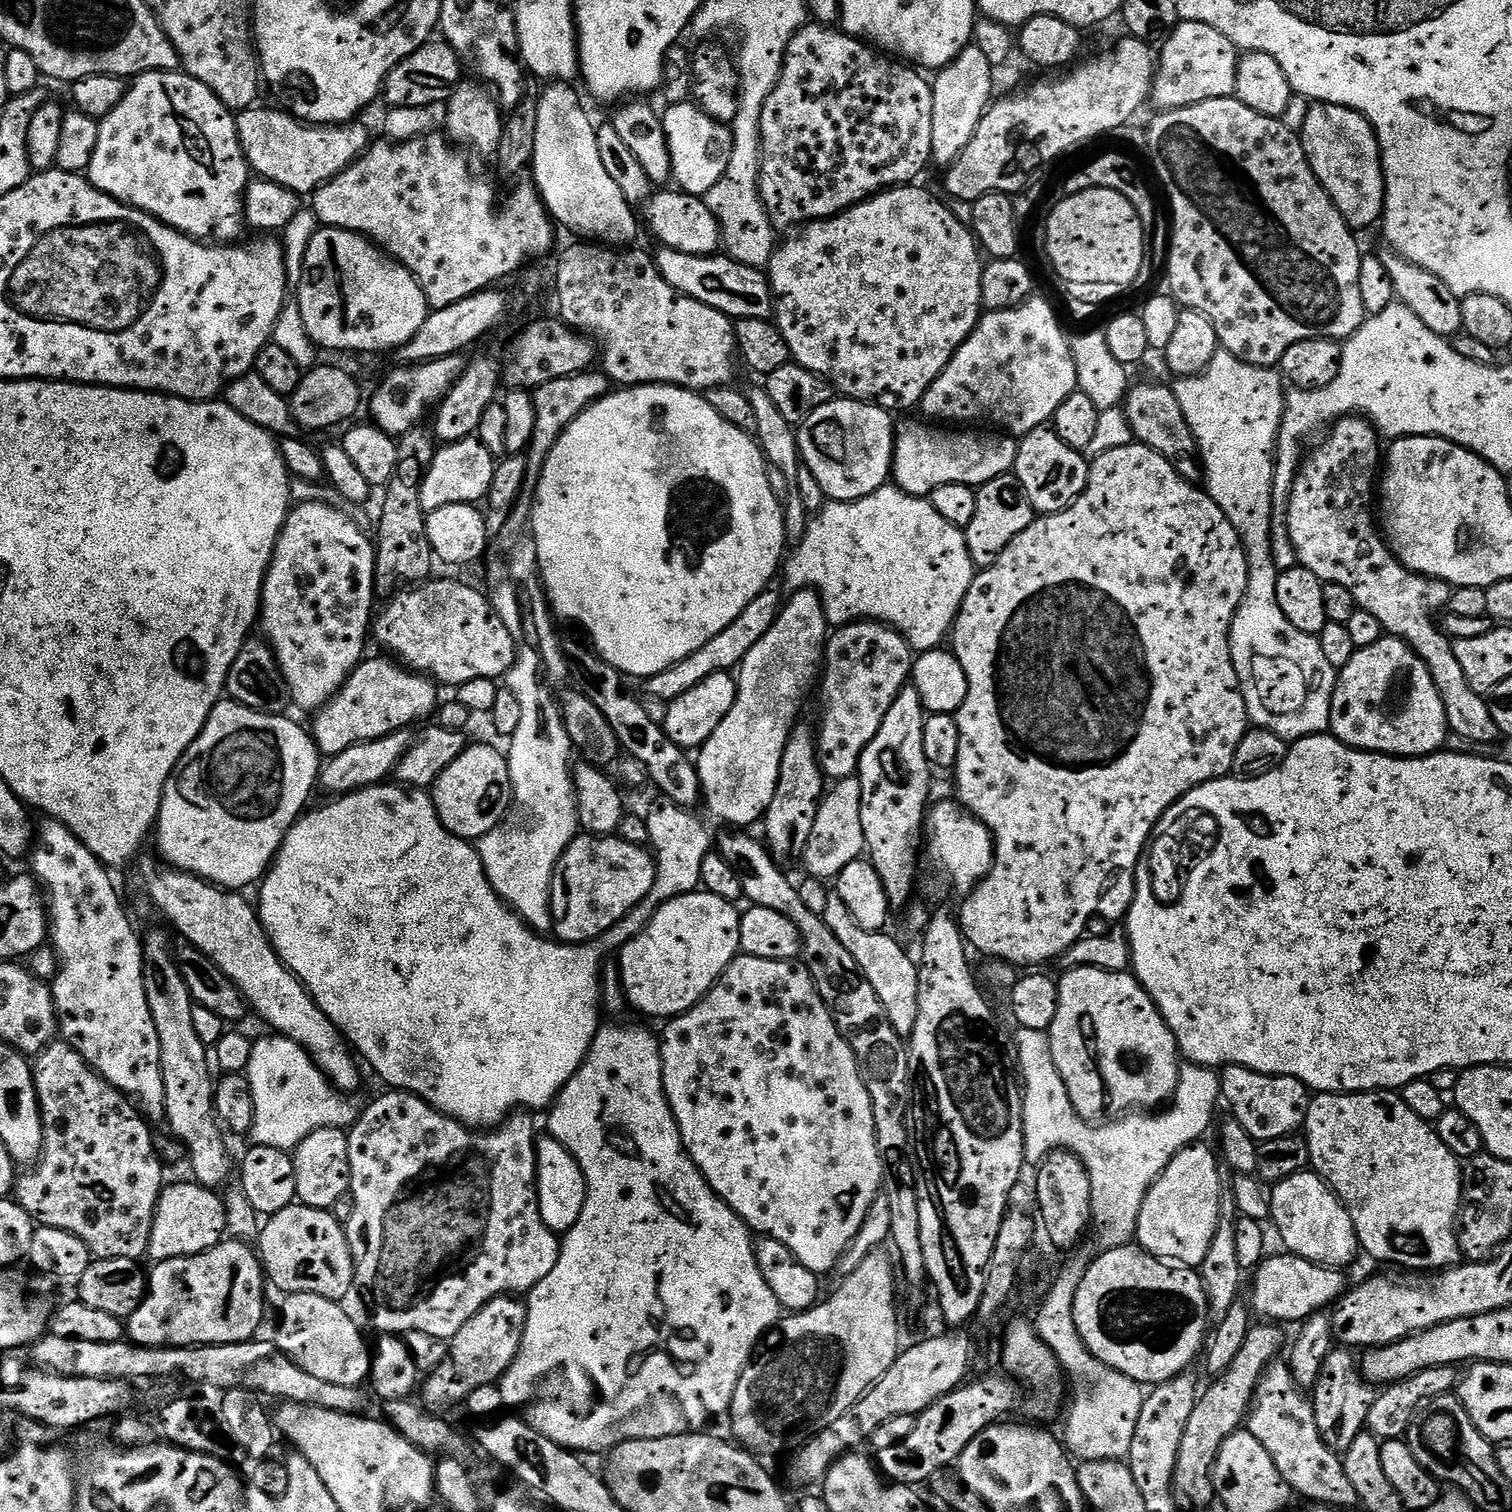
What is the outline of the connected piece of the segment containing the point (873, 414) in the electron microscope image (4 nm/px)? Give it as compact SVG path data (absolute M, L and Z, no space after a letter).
M834 398L826 406L809 413L799 425L796 432L799 456L803 465L813 472L827 499L854 501L870 495L889 481L893 469L895 429L895 419L887 409L868 401Z

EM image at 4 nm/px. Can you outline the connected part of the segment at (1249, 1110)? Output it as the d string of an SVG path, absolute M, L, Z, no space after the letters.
M1228 1066L1219 1073L1223 1103L1232 1107L1231 1119L1241 1124L1258 1142L1299 1133L1308 1113L1310 1089L1293 1076L1267 1076L1249 1068Z

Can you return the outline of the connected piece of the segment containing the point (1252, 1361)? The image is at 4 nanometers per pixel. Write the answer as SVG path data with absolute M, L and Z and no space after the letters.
M1260 1322L1249 1328L1234 1362L1230 1362L1225 1372L1219 1373L1213 1379L1216 1381L1205 1392L1203 1389L1199 1393L1194 1411L1186 1422L1186 1430L1182 1430L1182 1446L1178 1446L1177 1465L1174 1466L1174 1488L1180 1496L1182 1494L1186 1499L1197 1500L1200 1504L1213 1499L1212 1467L1218 1458L1218 1450L1222 1450L1222 1442L1226 1442L1230 1434L1241 1431L1254 1403L1260 1379L1277 1359L1280 1332L1276 1328L1279 1327L1272 1322Z

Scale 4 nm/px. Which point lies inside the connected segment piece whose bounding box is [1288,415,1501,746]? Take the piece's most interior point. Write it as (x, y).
(1330, 521)

